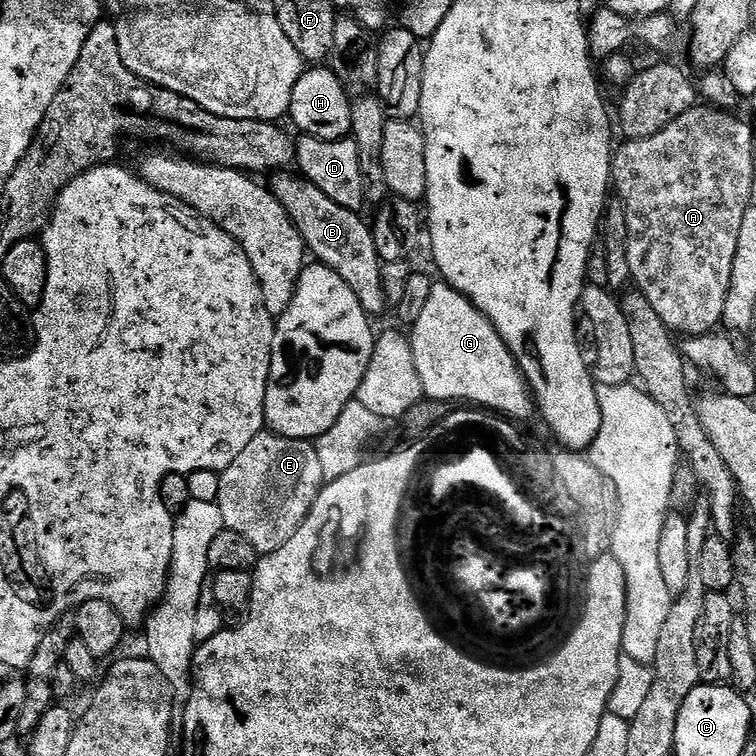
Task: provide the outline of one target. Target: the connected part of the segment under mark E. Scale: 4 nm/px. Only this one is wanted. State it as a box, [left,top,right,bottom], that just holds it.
[216,430,326,556]

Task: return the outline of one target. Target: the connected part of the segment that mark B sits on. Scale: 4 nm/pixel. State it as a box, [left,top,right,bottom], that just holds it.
[270,171,390,318]

